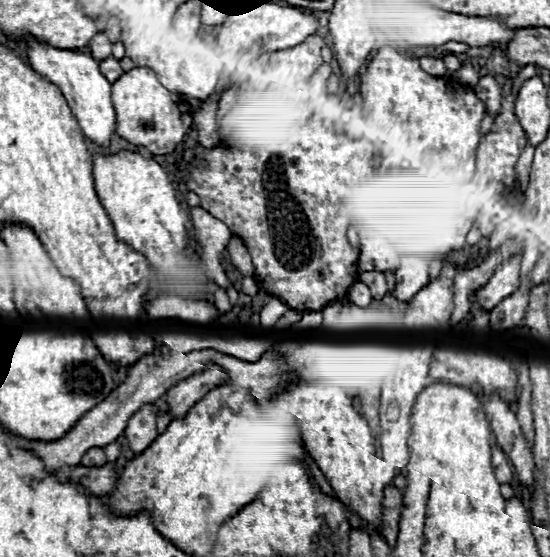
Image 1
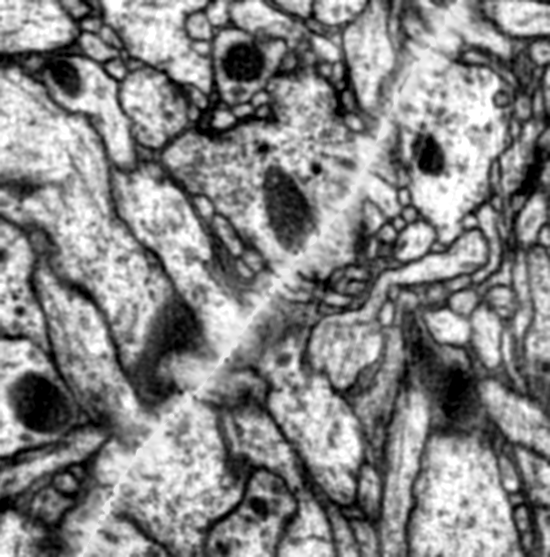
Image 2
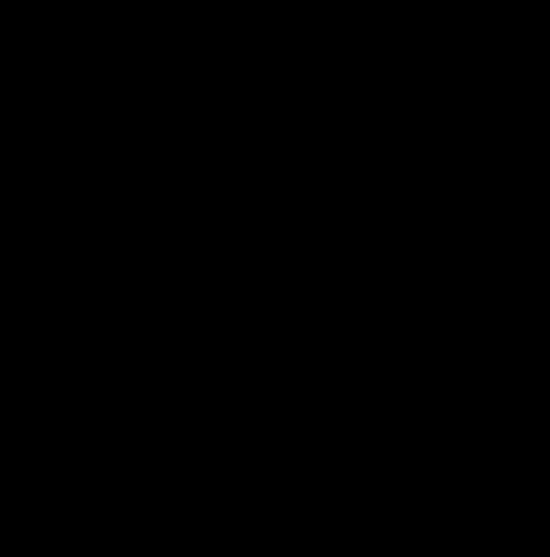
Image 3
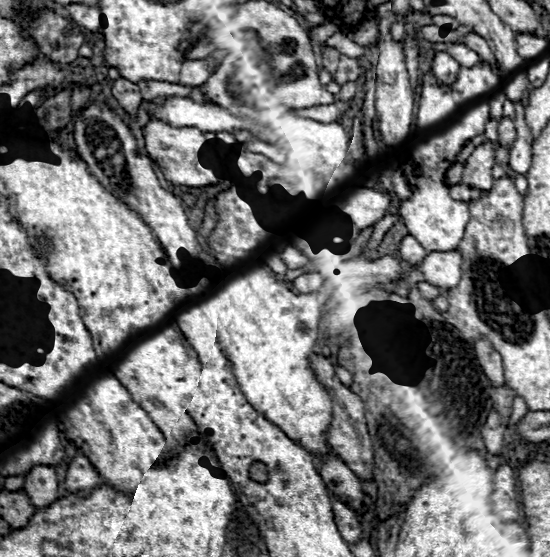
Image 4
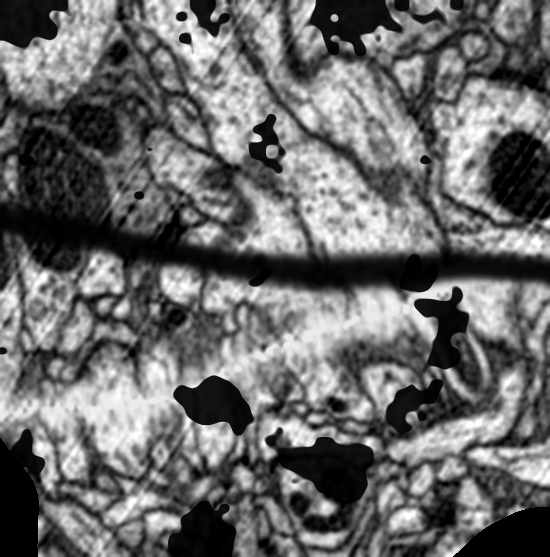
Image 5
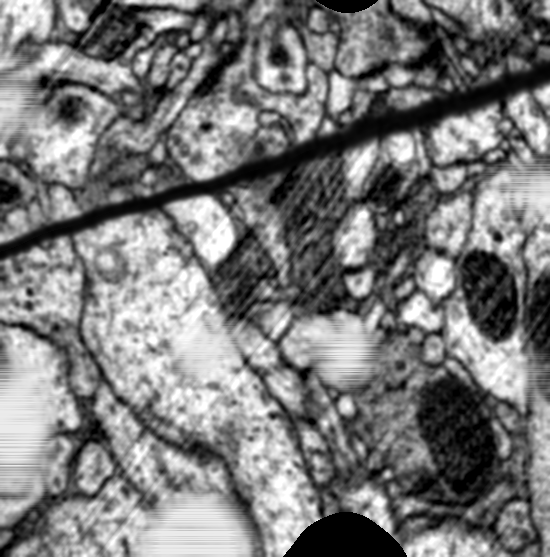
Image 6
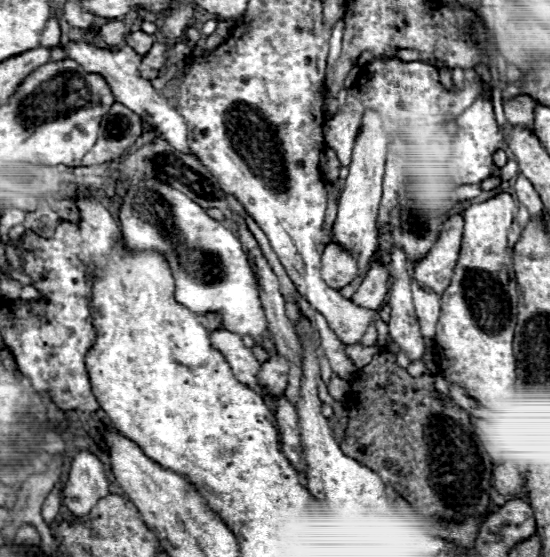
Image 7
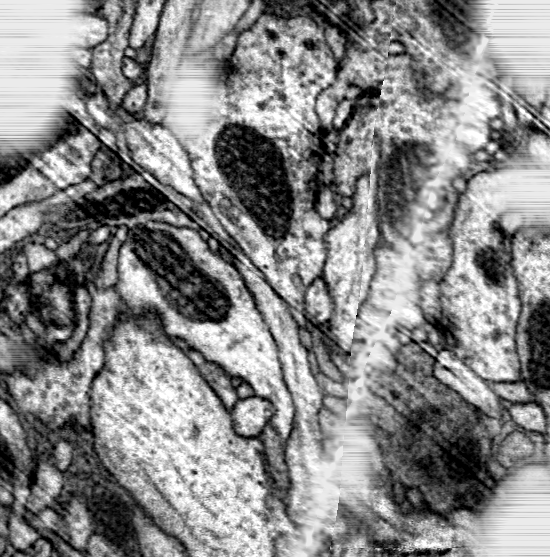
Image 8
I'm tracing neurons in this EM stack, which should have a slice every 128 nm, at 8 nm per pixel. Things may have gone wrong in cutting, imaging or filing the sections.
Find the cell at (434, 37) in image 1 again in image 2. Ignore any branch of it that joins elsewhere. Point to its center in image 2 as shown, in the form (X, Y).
(520, 18)

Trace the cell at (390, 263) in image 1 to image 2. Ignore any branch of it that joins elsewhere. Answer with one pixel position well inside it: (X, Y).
(384, 195)

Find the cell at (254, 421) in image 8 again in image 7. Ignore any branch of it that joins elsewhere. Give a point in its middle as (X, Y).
(274, 374)

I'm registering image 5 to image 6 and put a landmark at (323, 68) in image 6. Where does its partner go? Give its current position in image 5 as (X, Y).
(273, 501)

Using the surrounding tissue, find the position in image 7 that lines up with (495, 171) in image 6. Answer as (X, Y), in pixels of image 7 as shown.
(496, 200)

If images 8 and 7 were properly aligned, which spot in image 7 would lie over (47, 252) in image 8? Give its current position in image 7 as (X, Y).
(53, 222)

